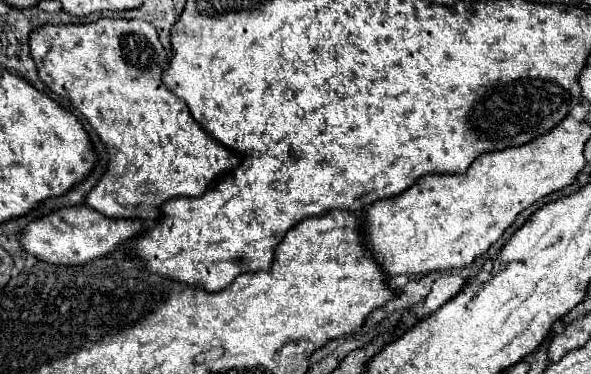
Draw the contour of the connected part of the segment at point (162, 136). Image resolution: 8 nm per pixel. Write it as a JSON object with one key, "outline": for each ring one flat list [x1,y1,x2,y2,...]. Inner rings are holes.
{"outline":[[101,18,97,22,91,22,91,24,61,24,61,26,53,26,53,24,45,24,41,28,37,28,33,34,31,34,31,56,37,64,37,70,39,70,39,78,59,96,67,98,87,120,89,124,95,128,95,132,101,136,101,140,105,142,107,146,107,152,109,152,109,166,107,166,107,172,105,176,99,180,99,184,89,192,87,196,87,206,95,208,97,212,109,216,109,218,139,218,147,228,155,226,157,220,161,218,161,206,165,204,165,200,171,200,171,198,177,198,177,196,201,196,209,184,223,176,225,172,233,170,237,164,239,164,239,156,233,154,233,150,227,150,225,146,221,146,221,142,217,142,215,138,211,138,195,120,193,116,189,114,189,108,185,106,185,102,181,98,177,98,171,90,167,90,167,86,163,84,161,76,163,76,163,70,167,70,169,66,169,54,167,50,163,48,161,40,159,40,159,34,157,30,149,24,149,22,143,22,143,20,113,20,113,18]]}

